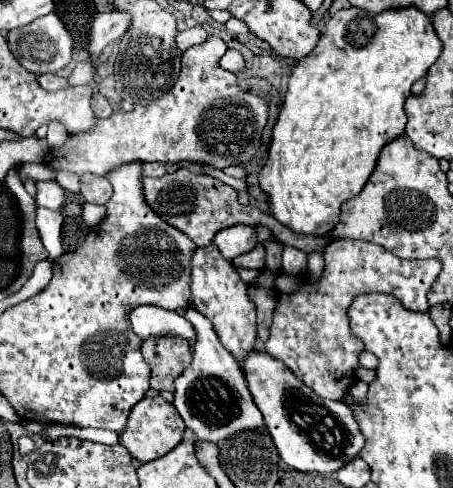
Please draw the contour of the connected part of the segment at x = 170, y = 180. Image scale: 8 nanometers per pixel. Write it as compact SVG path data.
M177 170L171 174L165 174L161 178L143 178L143 190L145 190L145 198L147 204L171 226L175 226L177 230L181 230L183 234L187 234L197 246L209 246L213 242L213 236L229 226L237 226L237 224L245 224L245 226L253 226L253 224L265 224L269 226L275 236L279 236L283 240L283 244L291 244L299 250L303 250L305 254L311 252L323 252L323 248L327 248L329 240L327 238L315 238L315 236L301 236L301 234L293 234L289 228L285 230L283 224L279 224L273 216L259 212L255 206L241 206L237 202L237 192L211 178L205 174L197 174L191 170Z

